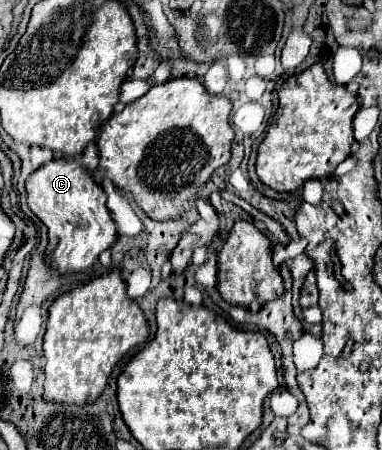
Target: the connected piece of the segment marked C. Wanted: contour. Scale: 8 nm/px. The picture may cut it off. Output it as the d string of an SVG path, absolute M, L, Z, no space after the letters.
M51 159L49 163L41 165L27 177L27 195L29 195L29 209L47 225L49 229L49 245L53 245L53 251L49 255L51 265L59 273L69 273L69 271L85 271L89 269L101 251L109 249L115 239L117 239L117 229L115 221L111 219L111 213L107 209L107 195L103 187L93 179L93 175L83 169L75 159Z

